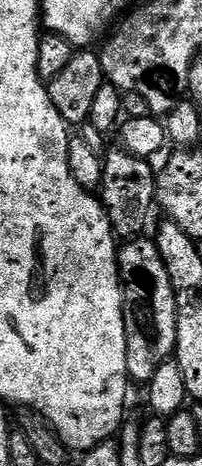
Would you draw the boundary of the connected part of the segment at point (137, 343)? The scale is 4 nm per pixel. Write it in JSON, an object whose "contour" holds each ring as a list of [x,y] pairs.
{"contour":[[[140,236],[118,247],[119,281],[123,288],[125,320],[125,356],[127,376],[132,383],[146,384],[153,380],[161,364],[172,361],[177,344],[179,310],[175,306],[175,289],[159,251],[158,241]]]}

